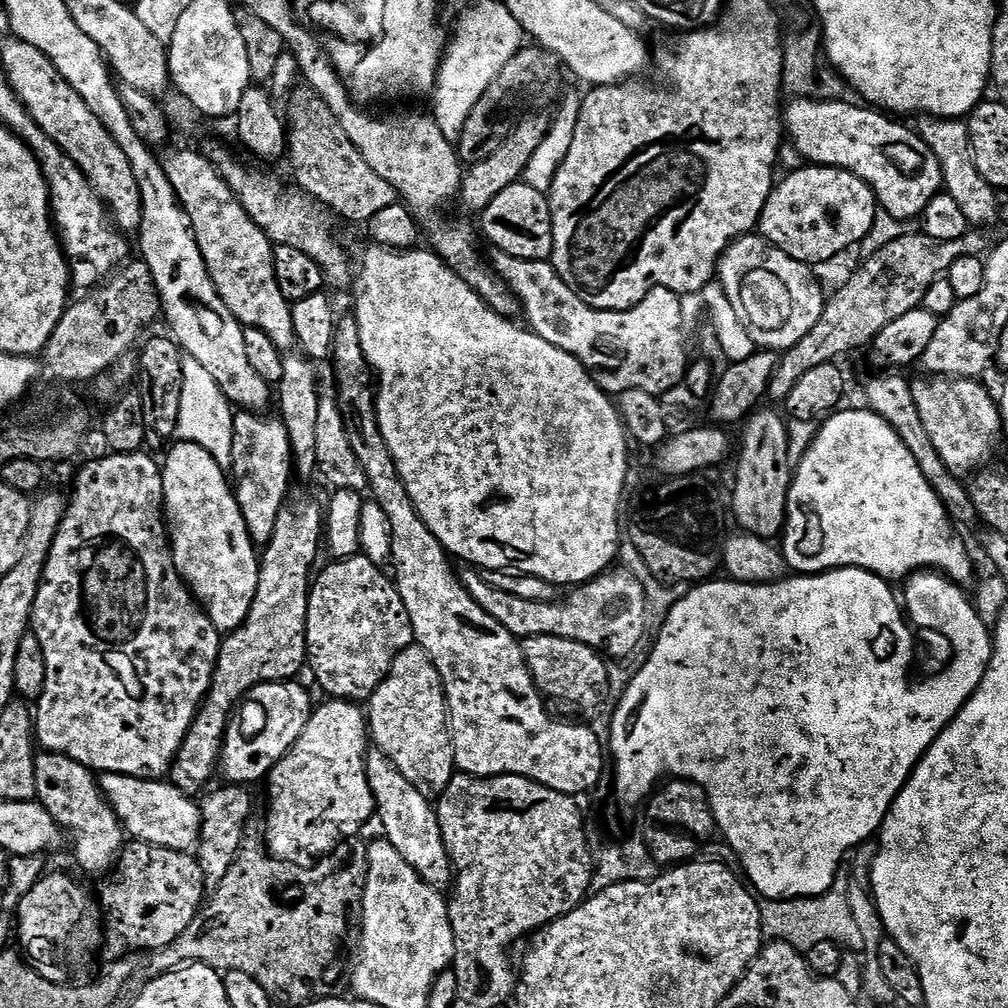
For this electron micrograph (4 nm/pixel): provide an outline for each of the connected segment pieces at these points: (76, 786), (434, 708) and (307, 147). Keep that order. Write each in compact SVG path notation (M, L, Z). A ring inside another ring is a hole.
M43 750L35 753L34 786L36 800L54 818L65 833L72 835L72 844L76 847L76 860L84 872L104 878L115 869L120 853L126 847L126 833L120 825L120 819L104 797L97 773L91 768L74 762L57 752Z
M413 642L398 658L388 677L366 701L366 715L371 739L406 774L421 794L438 798L450 786L456 767L456 750L452 747L452 729L444 683L430 662L430 654Z
M300 86L287 97L288 112L286 111L286 124L288 127L288 155L287 163L292 163L292 176L297 180L299 191L308 193L313 200L319 200L325 208L331 210L337 217L349 220L352 224L367 225L368 221L374 218L374 214L381 213L388 206L394 206L398 197L394 186L390 182L382 182L370 166L366 166L366 158L358 154L354 142L346 138L346 130L334 118L330 106L318 98L318 94L307 86Z

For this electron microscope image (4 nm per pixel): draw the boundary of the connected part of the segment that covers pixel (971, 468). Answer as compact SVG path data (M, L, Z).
M937 376L924 379L928 380L911 381L912 393L918 414L922 414L922 422L934 442L934 450L938 450L938 458L961 478L987 469L1000 448L1000 435L1006 432L997 397L993 393L991 396L976 378L957 380Z

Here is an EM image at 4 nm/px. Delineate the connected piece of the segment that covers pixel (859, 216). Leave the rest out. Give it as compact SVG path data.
M803 166L792 172L784 181L777 183L768 195L766 206L760 215L759 235L770 241L775 248L782 250L790 258L809 266L824 264L835 256L843 254L847 248L855 246L859 240L868 236L868 231L876 224L878 205L872 187L862 178L850 174L841 168L825 168L823 166Z

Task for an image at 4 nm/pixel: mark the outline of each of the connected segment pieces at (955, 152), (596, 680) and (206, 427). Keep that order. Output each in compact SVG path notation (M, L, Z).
M920 116L920 128L918 134L934 150L934 158L942 166L942 178L944 179L943 191L962 209L962 214L966 214L969 225L976 230L984 230L987 224L996 224L1000 219L1000 201L997 189L982 178L978 166L974 162L972 153L972 135L967 123L963 119L942 120L938 116Z
M525 636L522 647L532 681L549 701L561 700L572 708L596 712L611 698L612 676L608 673L609 661L596 649L561 636Z
M184 356L182 362L182 410L178 414L176 436L185 444L202 446L226 470L232 466L233 405L229 404L218 382L194 358Z

